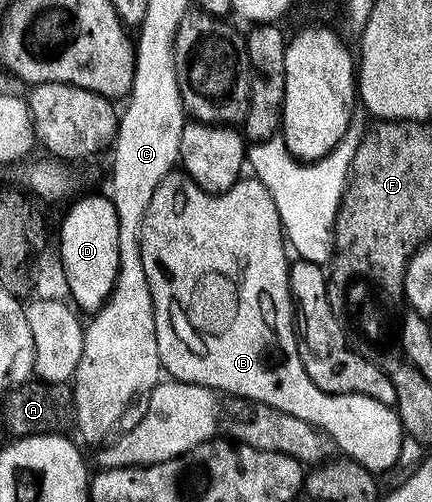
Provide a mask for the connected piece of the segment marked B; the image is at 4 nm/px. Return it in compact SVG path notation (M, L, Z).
M170 175L164 177L155 187L155 195L151 195L151 203L147 207L147 215L143 219L141 228L141 250L143 251L143 271L147 271L147 283L149 293L153 297L153 322L155 334L158 340L159 359L161 368L174 381L185 381L187 384L203 385L208 389L222 393L233 393L234 398L247 401L267 403L279 411L287 411L287 415L295 415L299 419L307 419L316 429L321 429L329 434L338 450L351 461L358 461L363 467L370 469L375 475L381 475L384 469L389 469L401 457L401 437L403 430L401 420L397 417L394 406L384 405L370 397L355 395L354 393L324 393L307 375L307 371L301 362L301 356L297 350L297 330L295 328L295 306L293 296L289 290L290 254L287 252L287 238L281 228L279 211L275 207L275 199L263 187L263 183L252 175L242 176L225 193L205 193L202 189L191 190L191 182L184 175Z

